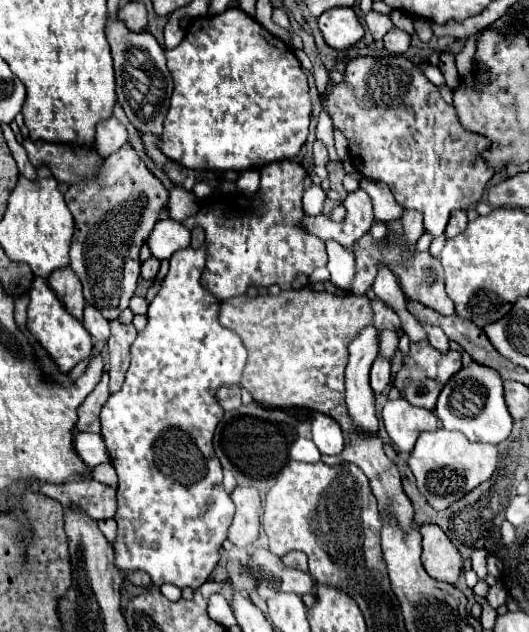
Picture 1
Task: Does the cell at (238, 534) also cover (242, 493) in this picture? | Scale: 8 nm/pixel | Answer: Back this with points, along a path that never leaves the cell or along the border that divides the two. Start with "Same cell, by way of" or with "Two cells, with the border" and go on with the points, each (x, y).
Same cell, by way of (238, 513)

